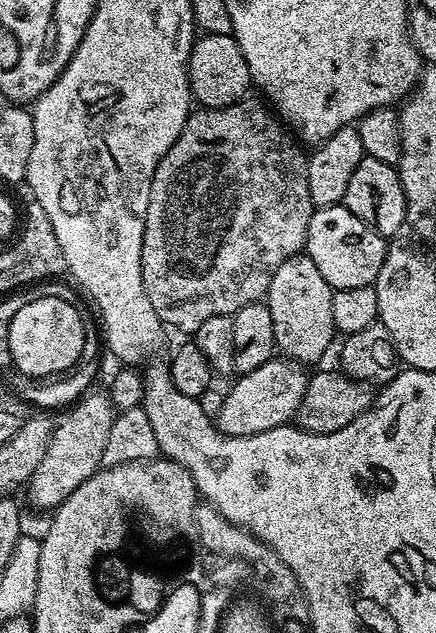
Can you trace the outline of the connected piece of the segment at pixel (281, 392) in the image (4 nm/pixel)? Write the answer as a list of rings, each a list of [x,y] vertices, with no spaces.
[[[273,359],[262,363],[258,371],[237,376],[236,386],[224,393],[224,405],[214,419],[216,428],[227,437],[241,437],[289,424],[302,403],[302,395],[306,395],[309,374],[304,369],[303,364],[294,361]]]

